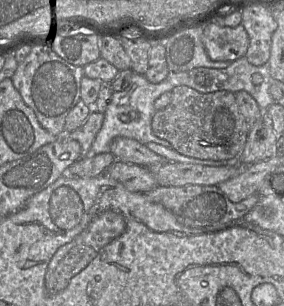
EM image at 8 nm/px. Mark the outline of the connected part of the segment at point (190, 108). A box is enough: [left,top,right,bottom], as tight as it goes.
[152,86,248,160]

